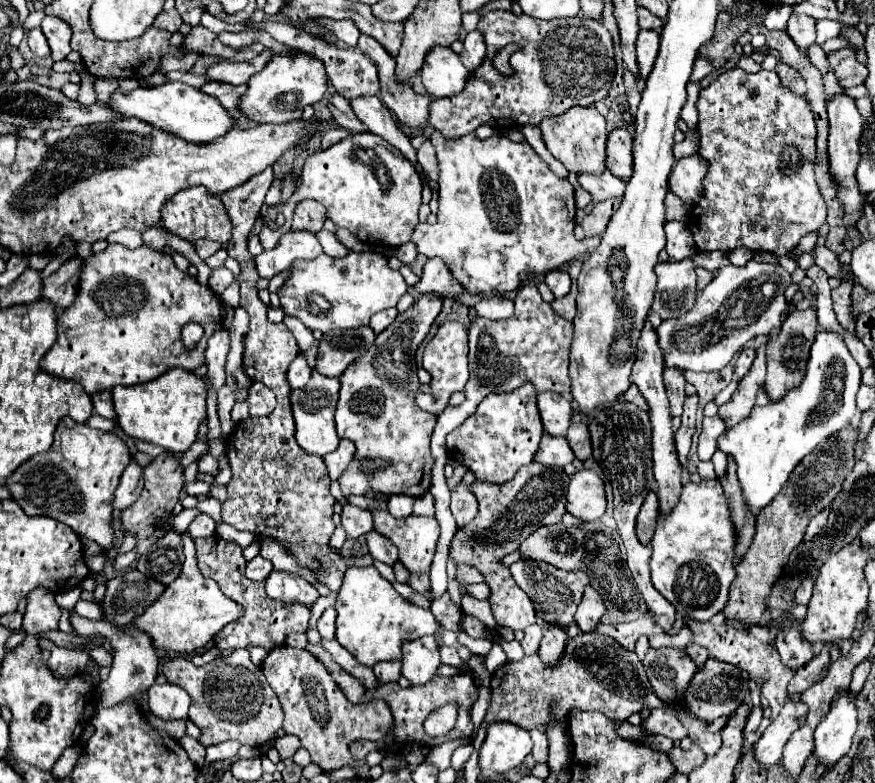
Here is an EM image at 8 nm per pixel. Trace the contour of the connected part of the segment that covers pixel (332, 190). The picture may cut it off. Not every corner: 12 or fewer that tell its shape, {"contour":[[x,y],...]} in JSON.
{"contour":[[350,134],[306,158],[298,190],[268,207],[290,231],[296,204],[324,204],[362,242],[410,240],[420,178],[376,134]]}

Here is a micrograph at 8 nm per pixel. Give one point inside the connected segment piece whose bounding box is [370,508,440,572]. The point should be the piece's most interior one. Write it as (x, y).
(415, 537)

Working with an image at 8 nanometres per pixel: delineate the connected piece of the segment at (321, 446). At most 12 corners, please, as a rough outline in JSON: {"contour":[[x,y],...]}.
{"contour":[[312,372],[292,390],[296,440],[308,454],[338,448],[338,378]]}

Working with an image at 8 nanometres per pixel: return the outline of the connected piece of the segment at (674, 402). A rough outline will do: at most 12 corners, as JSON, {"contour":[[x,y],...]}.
{"contour":[[674,368],[664,370],[670,414],[680,416],[686,380]]}

